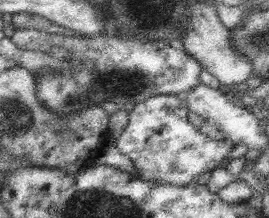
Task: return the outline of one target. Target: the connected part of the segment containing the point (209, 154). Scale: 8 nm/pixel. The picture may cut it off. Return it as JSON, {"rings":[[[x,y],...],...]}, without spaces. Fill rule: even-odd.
{"rings":[[[158,95],[151,96],[139,103],[136,103],[128,112],[128,120],[115,142],[119,153],[132,161],[135,169],[135,176],[148,181],[152,185],[171,184],[176,186],[196,183],[198,175],[211,171],[223,161],[225,157],[237,153],[236,147],[231,146],[232,142],[227,139],[213,140],[205,134],[198,132],[196,128],[187,122],[188,107],[186,100],[180,95]]]}

